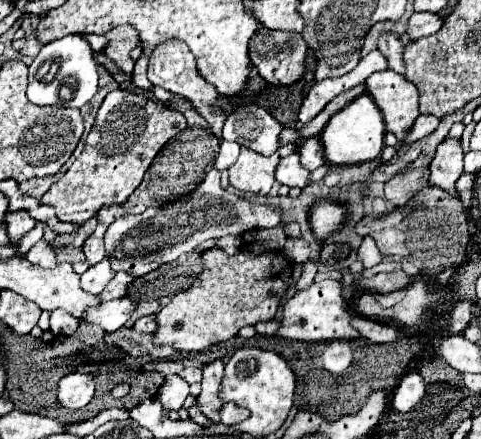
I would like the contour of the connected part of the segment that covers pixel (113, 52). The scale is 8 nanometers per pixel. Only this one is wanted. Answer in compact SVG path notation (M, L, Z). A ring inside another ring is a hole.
M129 24L121 25L109 30L105 34L105 38L107 38L107 46L105 46L103 54L107 58L111 58L125 74L131 74L135 62L131 60L129 52L139 45L137 30Z

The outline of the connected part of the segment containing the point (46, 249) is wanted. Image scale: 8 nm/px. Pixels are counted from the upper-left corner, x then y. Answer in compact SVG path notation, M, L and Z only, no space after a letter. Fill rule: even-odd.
M39 240L27 254L25 258L35 264L35 266L41 266L41 268L55 268L55 252L53 248L45 242L45 240Z

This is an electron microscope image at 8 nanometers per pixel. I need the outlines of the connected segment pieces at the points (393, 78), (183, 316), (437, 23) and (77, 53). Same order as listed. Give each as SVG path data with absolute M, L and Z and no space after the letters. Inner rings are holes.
M393 70L371 74L365 80L365 92L371 92L377 108L383 112L385 128L401 142L417 118L417 88Z
M209 248L201 254L201 266L203 270L193 286L175 294L175 298L155 314L155 346L171 346L179 352L203 352L213 344L237 336L243 326L271 322L281 296L293 282L293 264L279 250L253 254L241 248L229 256L223 248Z
M415 12L407 24L407 36L411 40L417 40L421 36L435 34L441 28L441 20L443 20L441 16L431 14L431 12Z
M71 34L59 40L53 40L41 48L33 64L29 66L29 86L27 98L37 106L67 106L81 108L97 92L97 68L93 60L93 50L85 38Z

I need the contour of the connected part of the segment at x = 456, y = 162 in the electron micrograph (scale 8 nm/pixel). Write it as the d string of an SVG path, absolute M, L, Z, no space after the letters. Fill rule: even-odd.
M445 138L435 152L431 162L431 184L447 190L449 194L461 198L455 190L455 182L463 172L463 150L459 138Z

